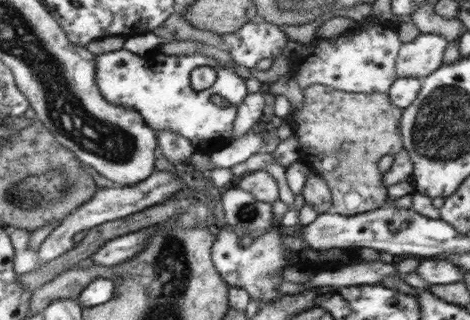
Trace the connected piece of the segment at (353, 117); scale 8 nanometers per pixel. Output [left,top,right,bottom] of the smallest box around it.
[292,84,403,216]

